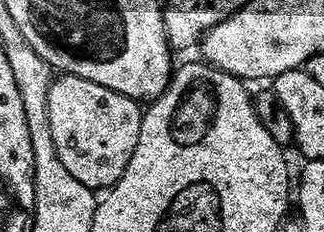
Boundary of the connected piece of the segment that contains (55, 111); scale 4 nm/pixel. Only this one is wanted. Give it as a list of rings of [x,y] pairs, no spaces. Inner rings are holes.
[[[73,74],[53,77],[48,93],[48,115],[50,116],[50,136],[54,136],[54,148],[58,148],[58,160],[80,183],[86,184],[93,192],[107,191],[126,172],[130,156],[134,156],[134,144],[138,144],[142,106],[137,99],[122,96],[102,84],[82,80]]]

